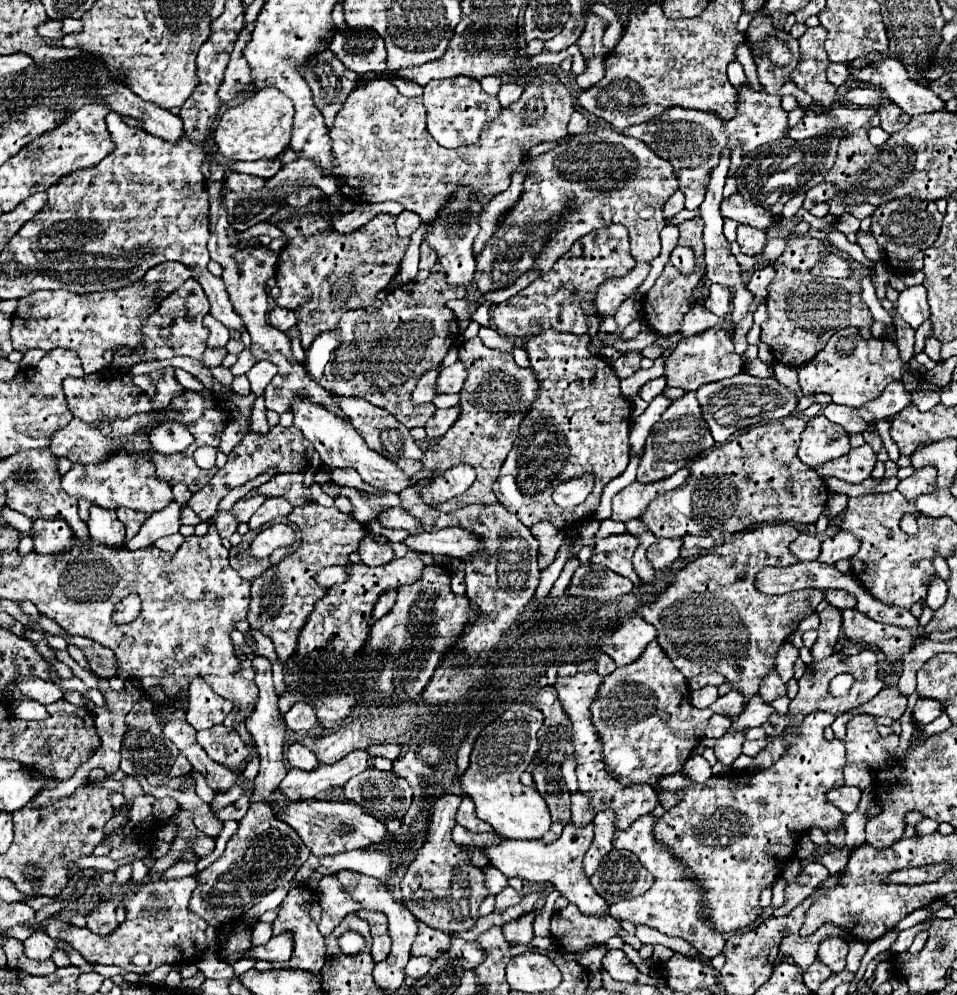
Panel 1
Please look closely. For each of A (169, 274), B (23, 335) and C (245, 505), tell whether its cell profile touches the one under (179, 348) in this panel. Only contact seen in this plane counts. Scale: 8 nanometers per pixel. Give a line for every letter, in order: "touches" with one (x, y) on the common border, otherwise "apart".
A: touches (174, 290)
B: touches (140, 331)
C: apart

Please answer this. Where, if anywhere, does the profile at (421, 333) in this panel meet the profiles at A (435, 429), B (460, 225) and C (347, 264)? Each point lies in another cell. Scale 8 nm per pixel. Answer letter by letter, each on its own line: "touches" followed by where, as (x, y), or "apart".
A: touches (429, 417)
B: touches (450, 284)
C: touches (337, 322)

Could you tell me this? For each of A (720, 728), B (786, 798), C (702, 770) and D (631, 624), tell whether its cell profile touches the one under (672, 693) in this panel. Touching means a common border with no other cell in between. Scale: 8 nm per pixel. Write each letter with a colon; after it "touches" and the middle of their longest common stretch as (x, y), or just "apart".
A: touches (711, 716)
B: touches (673, 789)
C: touches (684, 764)
D: touches (638, 656)

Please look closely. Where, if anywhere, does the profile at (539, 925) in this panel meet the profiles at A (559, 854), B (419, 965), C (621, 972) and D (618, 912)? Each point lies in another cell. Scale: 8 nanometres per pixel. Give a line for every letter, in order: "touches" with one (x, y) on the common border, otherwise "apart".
A: touches (557, 890)
B: apart
C: apart
D: apart

